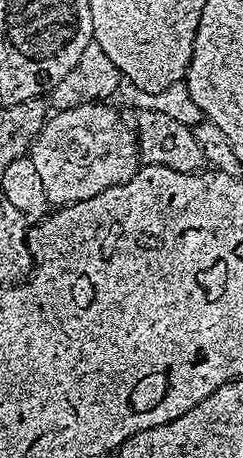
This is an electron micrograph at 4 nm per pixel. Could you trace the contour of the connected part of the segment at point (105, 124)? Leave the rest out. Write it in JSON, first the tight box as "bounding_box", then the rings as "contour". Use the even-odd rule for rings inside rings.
{"bounding_box":[28,104,140,207],"contour":[[[110,104],[72,106],[59,109],[57,112],[59,114],[55,118],[53,115],[47,121],[28,151],[32,164],[36,164],[36,173],[40,176],[40,184],[44,184],[44,192],[48,196],[51,207],[71,206],[92,196],[100,196],[100,192],[113,186],[122,186],[137,176],[140,169],[138,139],[135,131],[131,127],[129,130],[118,119],[117,112],[110,107]]]}

